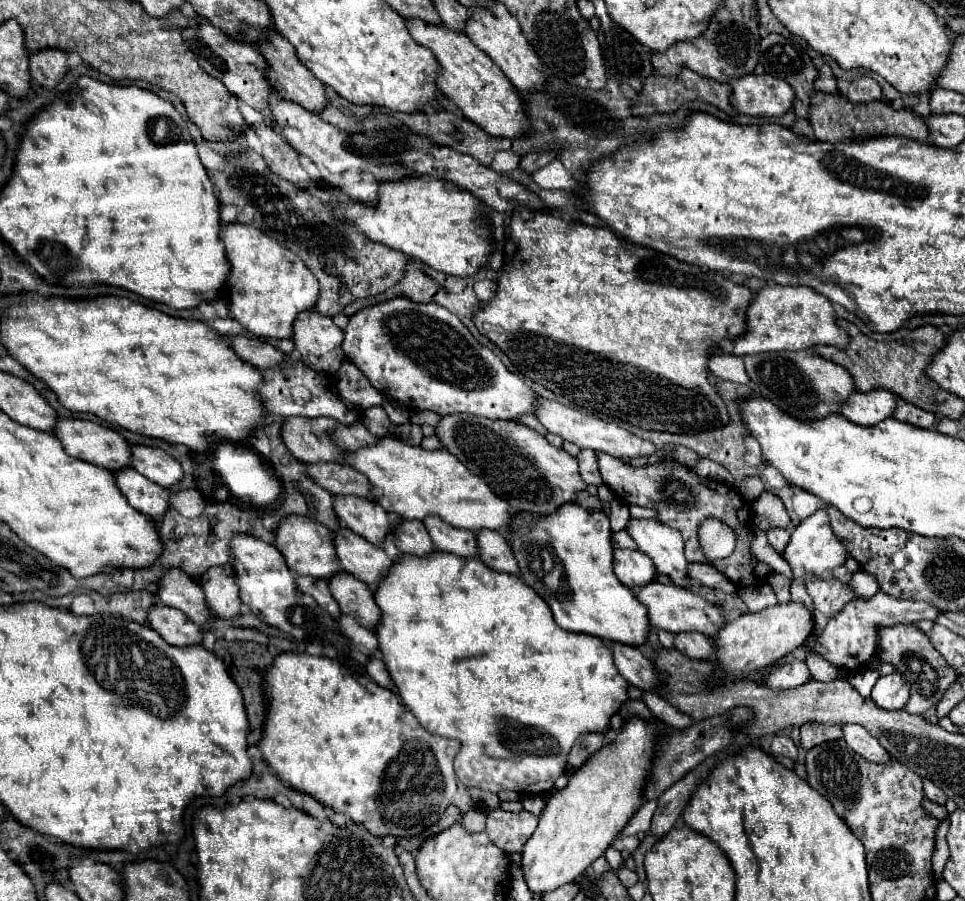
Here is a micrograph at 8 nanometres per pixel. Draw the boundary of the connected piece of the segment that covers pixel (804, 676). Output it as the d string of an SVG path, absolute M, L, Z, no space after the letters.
M794 660L782 668L776 668L774 672L770 672L764 682L768 688L774 690L784 690L784 688L796 688L800 684L806 684L812 678L808 666L804 660Z

